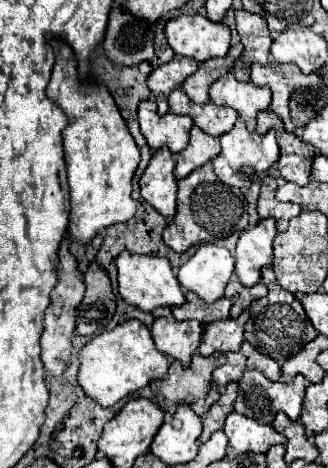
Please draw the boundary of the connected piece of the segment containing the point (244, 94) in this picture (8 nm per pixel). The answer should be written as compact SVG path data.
M232 73L216 79L210 85L210 103L226 105L238 111L238 115L246 121L248 131L256 129L256 115L270 107L270 89L256 87L252 83L240 83Z

